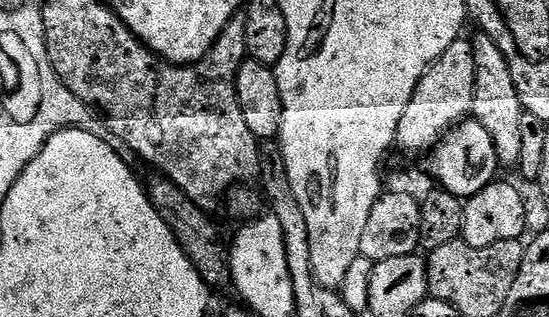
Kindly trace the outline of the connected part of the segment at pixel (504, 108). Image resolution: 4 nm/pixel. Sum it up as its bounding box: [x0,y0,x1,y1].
[472,32,526,167]

